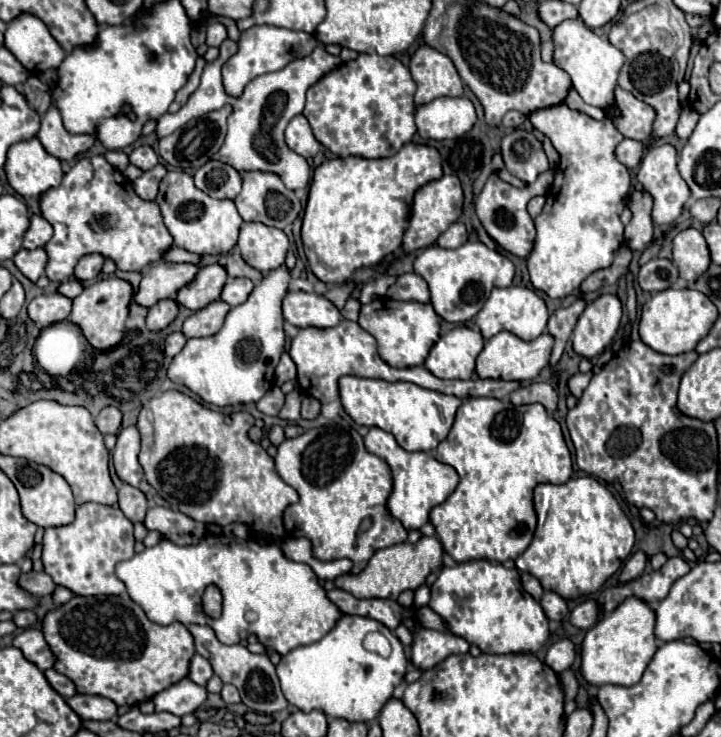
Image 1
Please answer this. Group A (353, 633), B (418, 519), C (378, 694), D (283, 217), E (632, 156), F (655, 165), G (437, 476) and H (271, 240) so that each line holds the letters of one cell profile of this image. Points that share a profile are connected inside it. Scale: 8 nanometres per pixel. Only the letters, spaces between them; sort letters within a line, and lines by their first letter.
A C
B G
D
E
F
H

